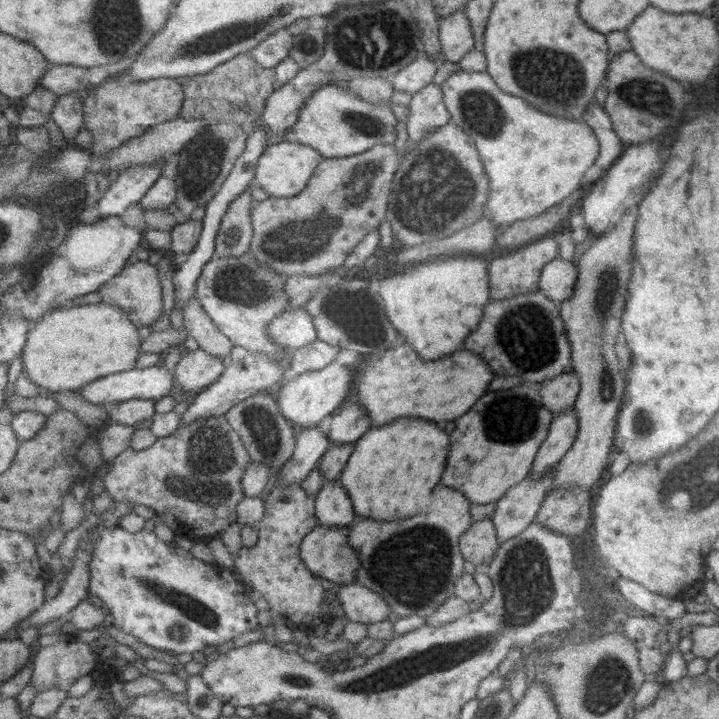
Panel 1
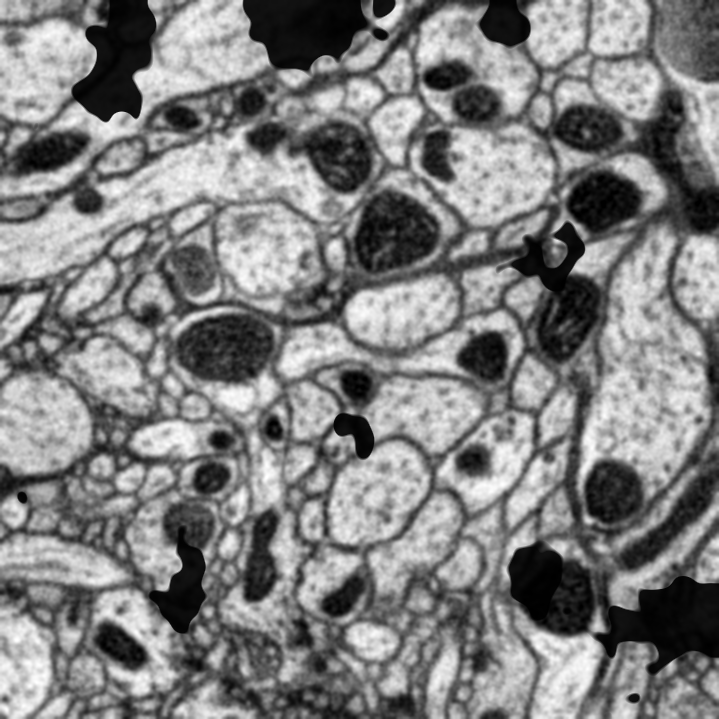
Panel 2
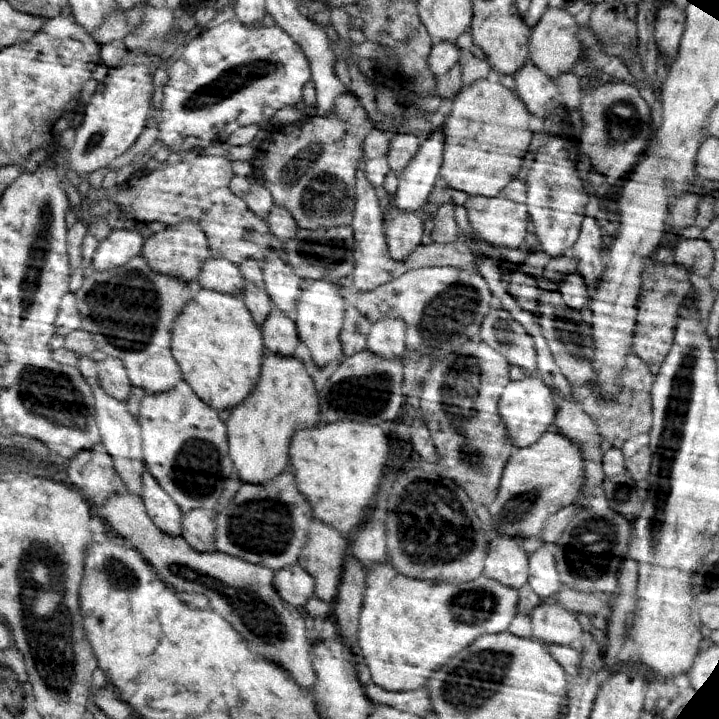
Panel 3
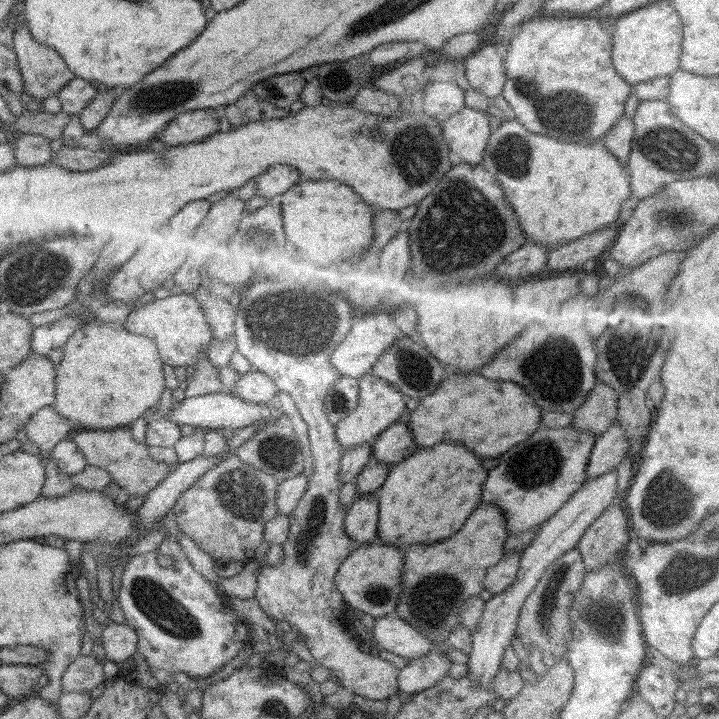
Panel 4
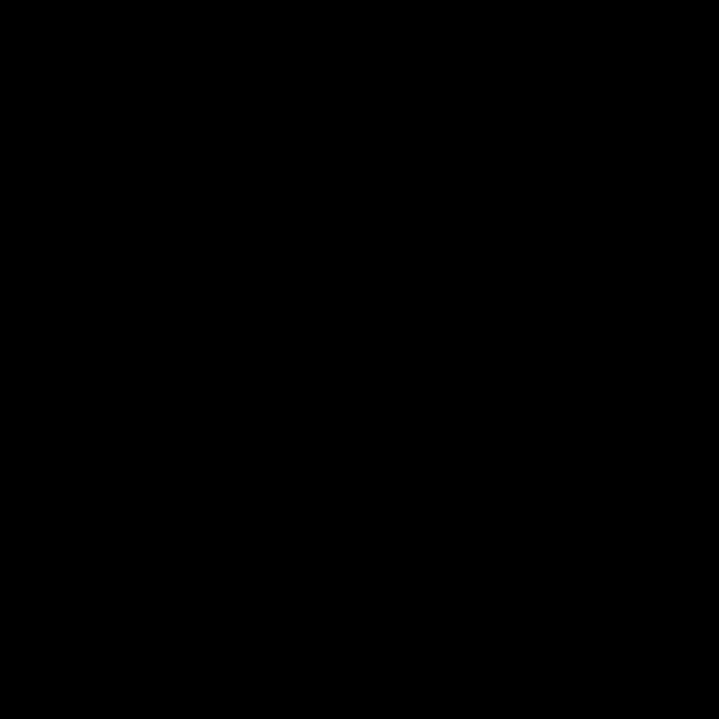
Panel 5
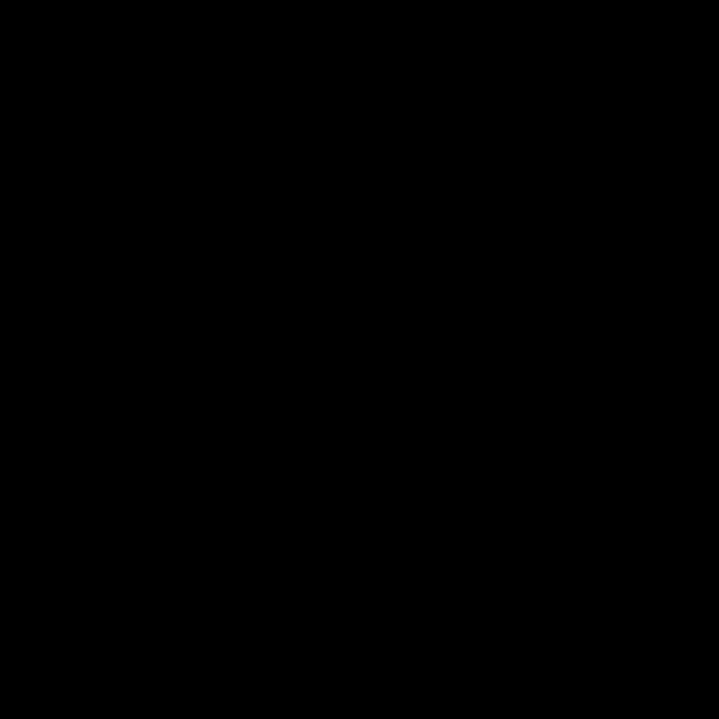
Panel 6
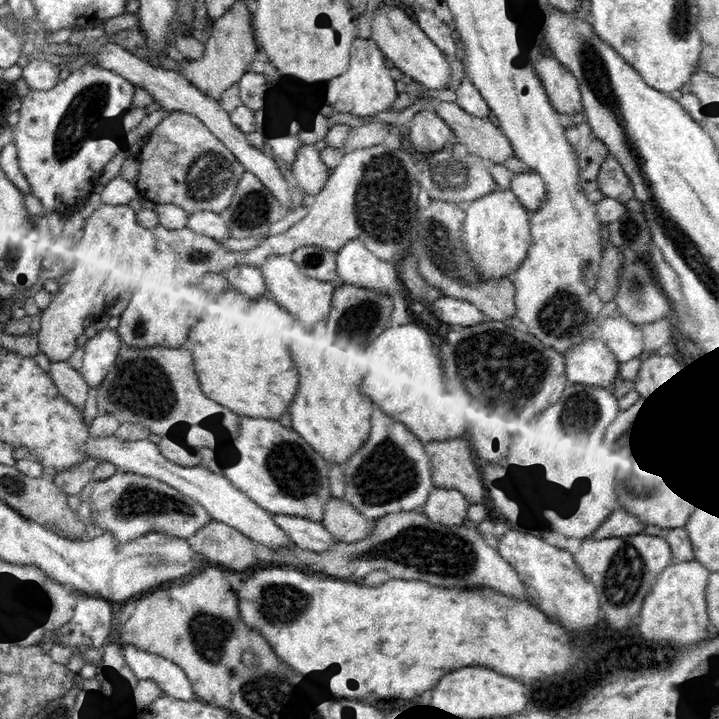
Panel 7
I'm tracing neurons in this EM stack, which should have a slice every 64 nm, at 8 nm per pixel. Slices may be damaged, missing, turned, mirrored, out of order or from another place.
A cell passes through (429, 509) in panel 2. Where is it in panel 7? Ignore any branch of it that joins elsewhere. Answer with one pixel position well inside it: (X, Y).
(157, 387)

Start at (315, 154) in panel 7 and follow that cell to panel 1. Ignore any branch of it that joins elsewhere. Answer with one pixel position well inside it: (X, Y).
(195, 370)

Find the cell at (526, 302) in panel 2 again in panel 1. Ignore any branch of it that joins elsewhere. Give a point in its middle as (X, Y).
(558, 281)

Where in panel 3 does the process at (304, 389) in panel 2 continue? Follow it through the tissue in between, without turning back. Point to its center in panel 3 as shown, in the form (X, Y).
(320, 311)

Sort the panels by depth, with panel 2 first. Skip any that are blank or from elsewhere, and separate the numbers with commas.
2, 4, 7, 3, 1

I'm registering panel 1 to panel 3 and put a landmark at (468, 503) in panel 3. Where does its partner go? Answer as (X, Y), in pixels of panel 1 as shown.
(398, 170)

